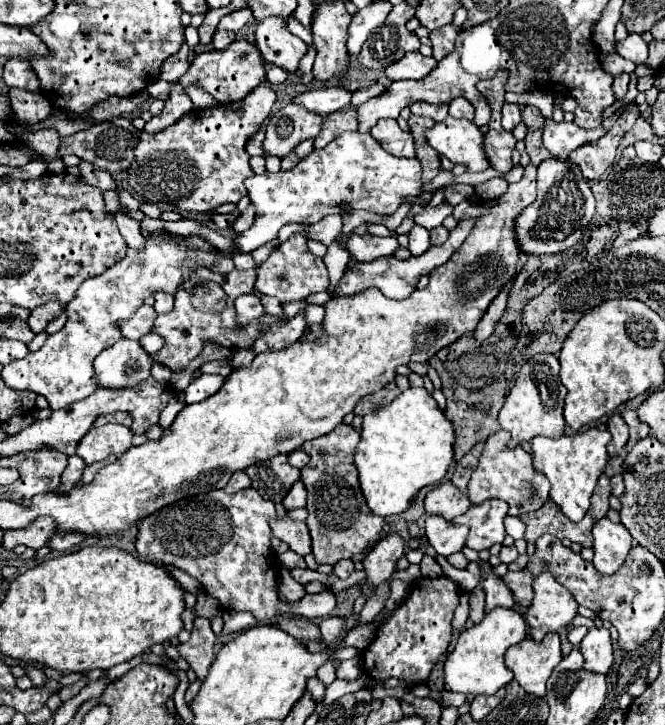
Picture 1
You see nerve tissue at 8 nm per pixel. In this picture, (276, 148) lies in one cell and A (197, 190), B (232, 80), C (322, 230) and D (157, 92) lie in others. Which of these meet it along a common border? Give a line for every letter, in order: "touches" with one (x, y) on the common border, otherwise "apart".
A: touches (268, 118)
B: apart
C: apart
D: apart

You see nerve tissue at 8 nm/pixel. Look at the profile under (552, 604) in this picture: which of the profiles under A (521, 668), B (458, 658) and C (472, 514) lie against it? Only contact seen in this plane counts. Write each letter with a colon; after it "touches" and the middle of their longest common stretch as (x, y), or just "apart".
A: touches (541, 639)
B: touches (526, 625)
C: apart

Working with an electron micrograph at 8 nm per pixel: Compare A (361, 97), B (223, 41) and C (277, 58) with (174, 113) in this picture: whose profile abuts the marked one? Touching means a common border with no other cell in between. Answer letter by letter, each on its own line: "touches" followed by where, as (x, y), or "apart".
A: apart
B: apart
C: apart

